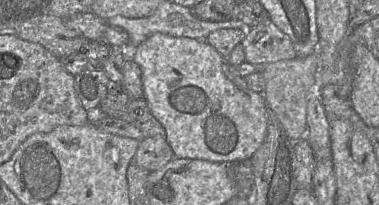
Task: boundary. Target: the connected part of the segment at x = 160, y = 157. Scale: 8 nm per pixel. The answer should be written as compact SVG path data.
M165 137L142 138L134 156L134 162L152 172L165 166L174 158L174 153Z

